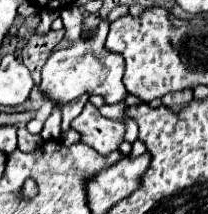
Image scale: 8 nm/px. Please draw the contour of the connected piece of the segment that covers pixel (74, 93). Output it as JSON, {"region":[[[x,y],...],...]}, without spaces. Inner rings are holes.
{"region":[[[103,20],[97,26],[97,34],[89,40],[83,42],[77,36],[77,30],[67,30],[65,32],[65,40],[71,42],[69,48],[61,48],[55,50],[49,60],[45,62],[43,70],[41,70],[41,92],[45,92],[49,98],[53,98],[59,104],[67,104],[69,100],[81,96],[81,94],[101,95],[105,96],[107,104],[119,102],[119,100],[127,100],[127,90],[121,82],[121,74],[123,74],[123,58],[117,52],[111,52],[105,48],[105,38],[107,38],[107,20]]]}

